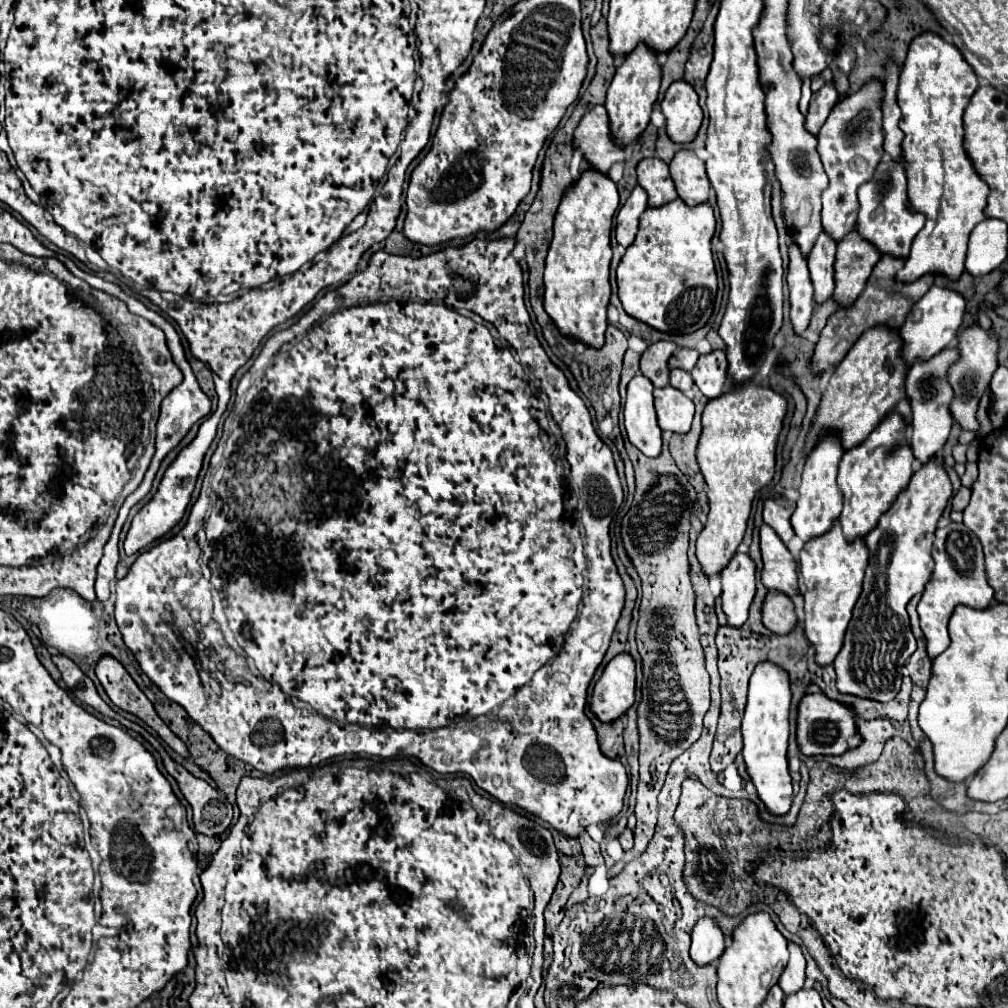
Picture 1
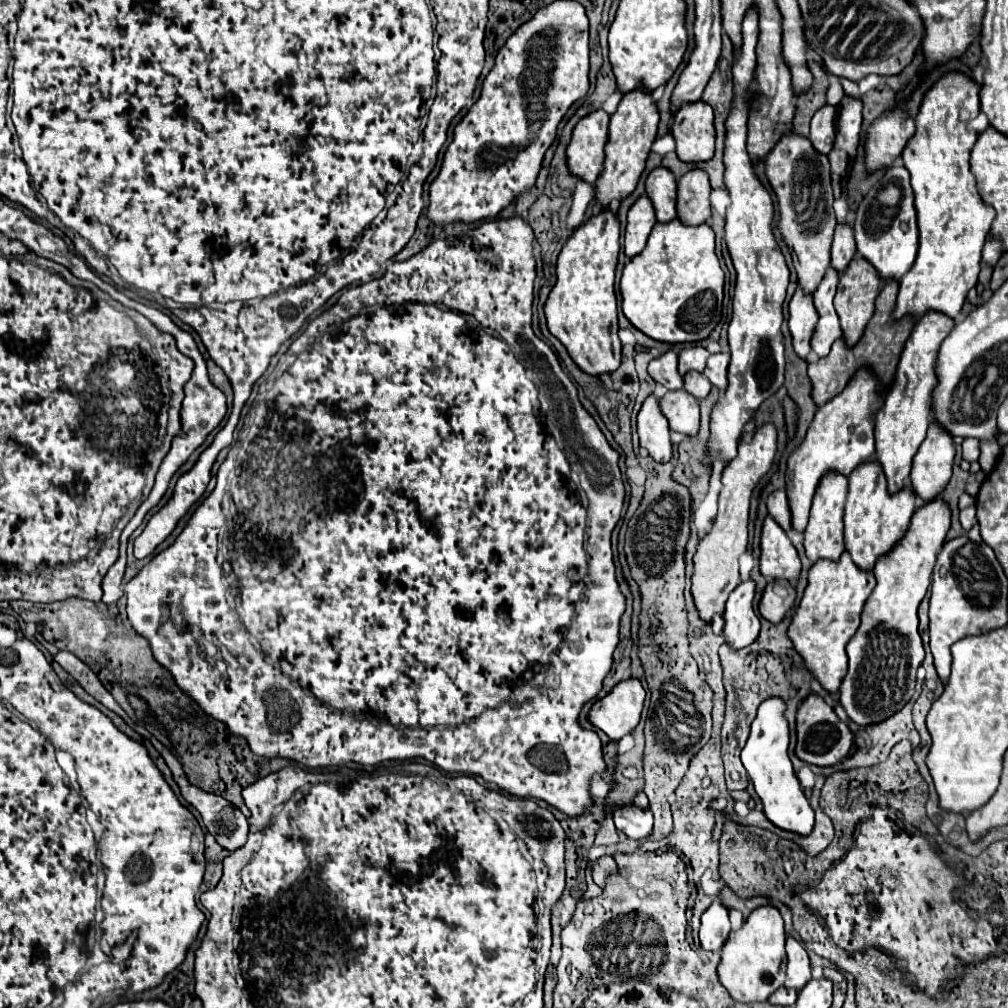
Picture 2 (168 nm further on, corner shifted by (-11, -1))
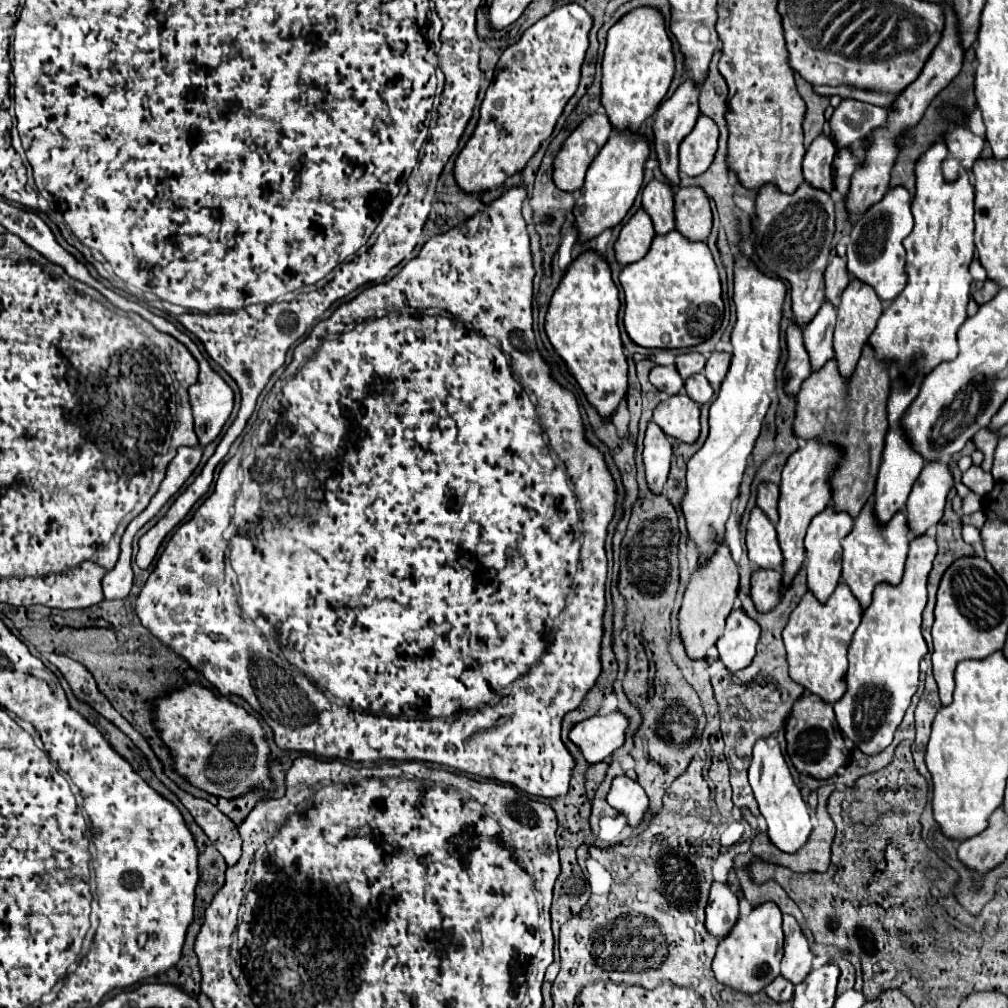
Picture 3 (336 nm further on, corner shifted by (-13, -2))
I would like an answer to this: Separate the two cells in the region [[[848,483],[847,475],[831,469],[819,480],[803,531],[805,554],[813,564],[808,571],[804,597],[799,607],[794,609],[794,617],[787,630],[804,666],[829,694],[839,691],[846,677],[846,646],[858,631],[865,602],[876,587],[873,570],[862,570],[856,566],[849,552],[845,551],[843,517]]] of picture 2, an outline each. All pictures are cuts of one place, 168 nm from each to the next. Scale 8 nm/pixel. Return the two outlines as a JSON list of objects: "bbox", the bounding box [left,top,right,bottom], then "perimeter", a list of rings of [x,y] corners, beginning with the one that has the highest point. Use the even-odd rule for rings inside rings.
[{"bbox":[803,469,848,562],"perimeter":[[[831,469],[825,472],[819,480],[812,499],[809,520],[803,531],[805,554],[810,562],[817,562],[821,559],[838,560],[842,552],[845,552],[843,517],[848,483],[847,475]]]},{"bbox":[787,552,876,694],"perimeter":[[[842,552],[840,559],[821,559],[813,562],[808,571],[808,584],[787,635],[800,655],[805,667],[810,669],[819,684],[829,694],[839,691],[848,670],[846,646],[858,631],[867,598],[876,587],[873,570],[856,566],[849,552]]]}]

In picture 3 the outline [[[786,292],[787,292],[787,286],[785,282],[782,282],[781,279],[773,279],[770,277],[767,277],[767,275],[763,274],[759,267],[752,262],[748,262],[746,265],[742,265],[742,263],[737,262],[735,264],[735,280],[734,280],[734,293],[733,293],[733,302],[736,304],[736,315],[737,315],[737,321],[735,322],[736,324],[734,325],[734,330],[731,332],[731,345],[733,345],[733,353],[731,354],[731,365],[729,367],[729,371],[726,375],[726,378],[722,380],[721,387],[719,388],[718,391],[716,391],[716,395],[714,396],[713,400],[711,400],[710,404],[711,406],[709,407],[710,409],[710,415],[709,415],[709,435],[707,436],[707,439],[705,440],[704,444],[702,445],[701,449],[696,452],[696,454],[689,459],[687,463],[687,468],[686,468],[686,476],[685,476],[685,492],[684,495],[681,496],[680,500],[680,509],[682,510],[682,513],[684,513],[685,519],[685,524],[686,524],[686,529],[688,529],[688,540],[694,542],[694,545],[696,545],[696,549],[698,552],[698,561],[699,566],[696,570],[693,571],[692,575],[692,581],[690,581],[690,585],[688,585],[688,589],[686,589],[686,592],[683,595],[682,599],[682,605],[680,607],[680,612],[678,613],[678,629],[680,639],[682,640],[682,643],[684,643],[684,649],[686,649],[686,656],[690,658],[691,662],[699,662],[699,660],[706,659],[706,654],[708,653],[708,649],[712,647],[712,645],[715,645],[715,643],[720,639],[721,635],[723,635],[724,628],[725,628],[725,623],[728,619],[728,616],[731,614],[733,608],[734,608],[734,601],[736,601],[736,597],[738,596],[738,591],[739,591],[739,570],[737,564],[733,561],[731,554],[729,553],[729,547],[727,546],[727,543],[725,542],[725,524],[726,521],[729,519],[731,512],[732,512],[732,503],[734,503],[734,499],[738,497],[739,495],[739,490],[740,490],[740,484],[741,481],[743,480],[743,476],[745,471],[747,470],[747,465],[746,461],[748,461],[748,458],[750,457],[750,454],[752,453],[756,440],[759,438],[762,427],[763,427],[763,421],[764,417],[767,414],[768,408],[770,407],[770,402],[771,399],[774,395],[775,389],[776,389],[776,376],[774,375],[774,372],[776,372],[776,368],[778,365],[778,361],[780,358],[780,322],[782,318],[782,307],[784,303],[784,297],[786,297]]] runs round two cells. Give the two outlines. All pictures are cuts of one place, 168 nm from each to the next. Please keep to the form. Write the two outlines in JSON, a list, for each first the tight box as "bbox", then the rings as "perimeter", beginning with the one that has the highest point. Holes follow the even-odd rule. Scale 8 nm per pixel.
[{"bbox":[680,262,787,564],"perimeter":[[[737,262],[735,264],[735,280],[734,280],[734,293],[733,293],[733,302],[736,304],[736,315],[737,315],[737,321],[734,325],[734,330],[731,332],[731,345],[733,345],[733,353],[731,354],[731,365],[729,367],[729,371],[726,375],[726,378],[722,380],[721,387],[718,391],[716,391],[716,395],[714,396],[713,400],[711,400],[709,407],[710,409],[710,415],[709,415],[709,435],[707,436],[707,439],[705,440],[704,444],[702,445],[701,449],[696,452],[696,454],[689,459],[687,463],[686,468],[686,476],[685,476],[685,492],[684,495],[681,496],[680,500],[680,509],[682,510],[682,513],[684,513],[685,524],[686,529],[688,529],[688,540],[694,542],[694,545],[696,545],[696,549],[698,552],[698,561],[699,564],[706,564],[707,561],[709,561],[714,554],[716,554],[716,550],[719,550],[719,546],[725,542],[725,524],[726,521],[729,519],[731,512],[732,512],[732,503],[734,503],[734,499],[738,497],[739,490],[740,490],[740,484],[743,480],[743,476],[745,471],[747,470],[746,461],[748,461],[748,458],[750,457],[750,454],[752,453],[756,440],[759,438],[762,427],[763,427],[763,421],[764,417],[767,414],[768,408],[770,407],[771,399],[774,395],[775,389],[776,389],[776,376],[774,375],[774,372],[776,372],[776,368],[778,365],[778,361],[780,358],[780,322],[782,318],[782,307],[784,303],[784,297],[786,297],[787,292],[787,286],[785,282],[782,282],[781,279],[773,279],[770,277],[767,277],[767,275],[763,274],[759,267],[752,262],[748,262],[746,265],[742,265],[742,263]]]},{"bbox":[678,542,739,662],"perimeter":[[[723,542],[706,564],[699,564],[693,571],[692,581],[683,595],[684,599],[678,613],[678,629],[686,656],[691,662],[706,659],[708,649],[723,635],[725,623],[739,593],[739,570],[728,549],[727,543]]]}]

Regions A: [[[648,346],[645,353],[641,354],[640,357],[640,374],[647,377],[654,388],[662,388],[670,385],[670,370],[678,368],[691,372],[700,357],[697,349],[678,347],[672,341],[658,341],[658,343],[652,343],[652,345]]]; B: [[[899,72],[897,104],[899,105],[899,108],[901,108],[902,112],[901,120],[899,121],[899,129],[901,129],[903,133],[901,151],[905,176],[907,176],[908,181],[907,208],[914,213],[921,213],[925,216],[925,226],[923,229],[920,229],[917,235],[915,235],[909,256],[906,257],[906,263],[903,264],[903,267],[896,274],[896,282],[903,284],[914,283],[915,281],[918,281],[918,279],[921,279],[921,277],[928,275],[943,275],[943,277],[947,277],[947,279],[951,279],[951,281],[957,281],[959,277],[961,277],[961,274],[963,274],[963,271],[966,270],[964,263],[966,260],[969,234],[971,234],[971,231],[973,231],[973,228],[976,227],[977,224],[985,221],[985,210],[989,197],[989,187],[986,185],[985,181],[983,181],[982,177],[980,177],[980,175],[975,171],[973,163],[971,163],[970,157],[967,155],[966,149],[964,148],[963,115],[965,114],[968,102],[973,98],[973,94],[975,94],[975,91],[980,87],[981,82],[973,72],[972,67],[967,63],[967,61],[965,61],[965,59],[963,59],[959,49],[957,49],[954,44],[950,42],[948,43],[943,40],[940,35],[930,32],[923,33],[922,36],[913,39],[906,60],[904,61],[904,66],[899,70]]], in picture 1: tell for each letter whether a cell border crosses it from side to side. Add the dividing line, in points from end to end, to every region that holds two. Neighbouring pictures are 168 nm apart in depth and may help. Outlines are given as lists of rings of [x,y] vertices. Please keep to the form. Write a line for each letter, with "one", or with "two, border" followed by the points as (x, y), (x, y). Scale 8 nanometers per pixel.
A: two, border (678, 347), (668, 358), (667, 366), (670, 369)
B: one

